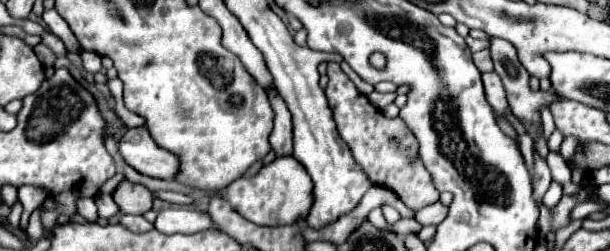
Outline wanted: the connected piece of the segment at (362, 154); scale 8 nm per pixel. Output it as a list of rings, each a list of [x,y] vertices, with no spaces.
[[[329,63],[327,75],[329,83],[325,87],[325,95],[333,111],[337,131],[349,145],[353,159],[357,161],[357,165],[361,165],[369,181],[377,187],[391,189],[413,211],[437,203],[439,191],[437,187],[433,187],[433,179],[419,157],[419,143],[415,135],[405,127],[405,123],[399,117],[389,119],[381,109],[375,109],[371,101],[355,89],[351,79],[341,71],[339,63]]]

